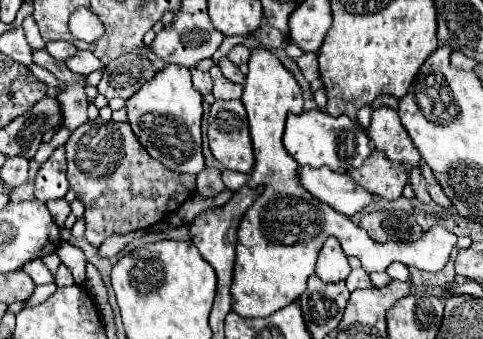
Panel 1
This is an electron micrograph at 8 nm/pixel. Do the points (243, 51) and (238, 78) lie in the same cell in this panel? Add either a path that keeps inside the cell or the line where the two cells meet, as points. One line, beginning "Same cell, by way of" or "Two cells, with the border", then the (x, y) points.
Two cells, with the border (227, 57), (231, 62), (233, 62), (233, 64), (236, 64), (239, 67)

